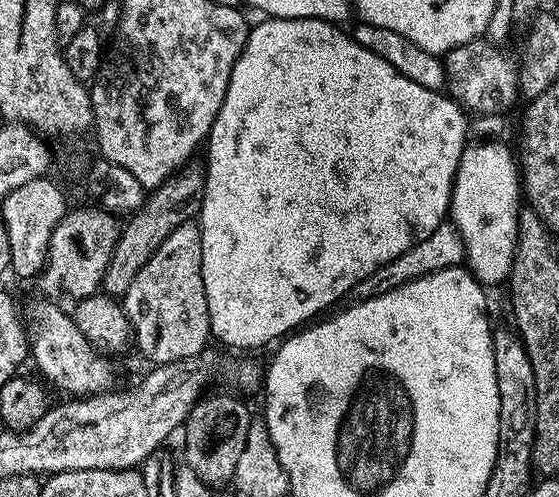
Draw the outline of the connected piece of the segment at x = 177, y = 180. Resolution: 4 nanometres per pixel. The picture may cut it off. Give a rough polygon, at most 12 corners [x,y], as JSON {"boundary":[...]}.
{"boundary":[[189,160],[123,223],[104,273],[122,296],[162,240],[199,215],[203,161]]}

